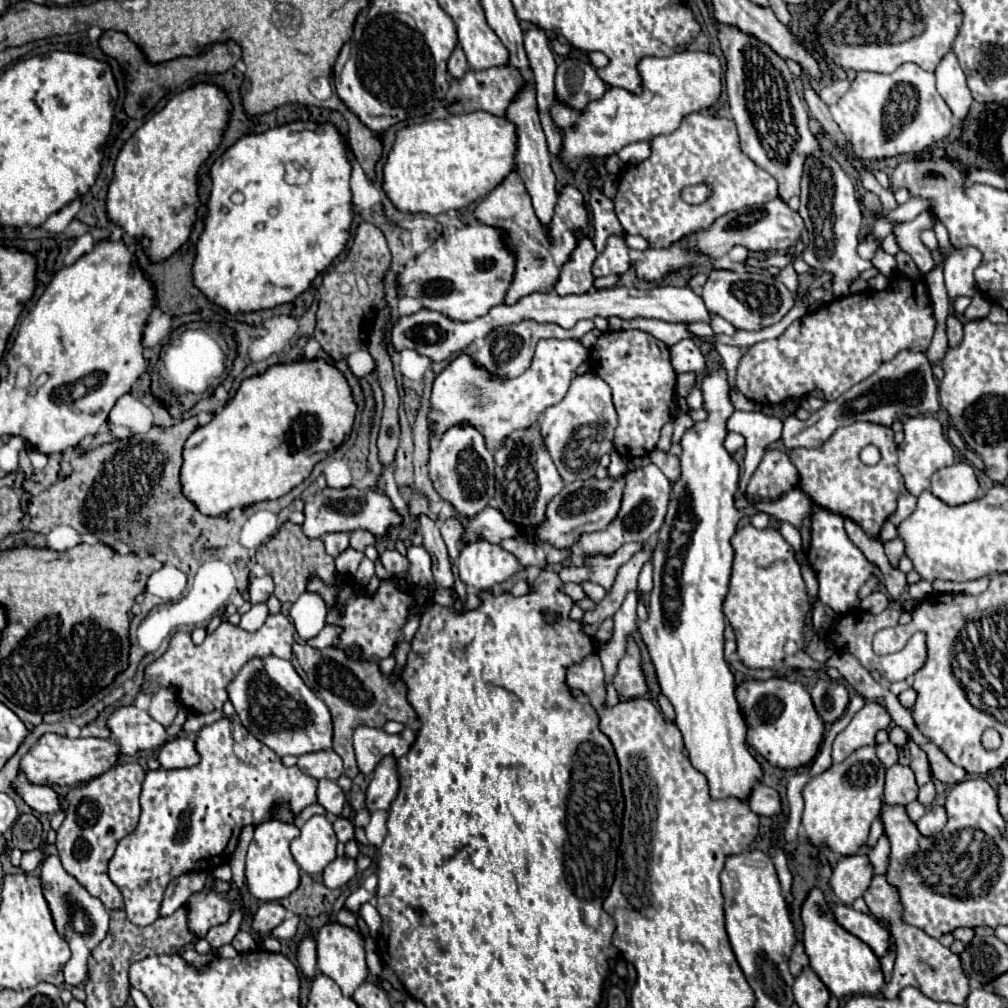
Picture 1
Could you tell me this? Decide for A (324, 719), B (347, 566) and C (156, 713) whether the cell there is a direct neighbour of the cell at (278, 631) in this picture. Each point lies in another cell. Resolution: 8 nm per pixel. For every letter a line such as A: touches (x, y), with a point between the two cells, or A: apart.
A: touches (246, 662)
B: apart
C: touches (172, 689)

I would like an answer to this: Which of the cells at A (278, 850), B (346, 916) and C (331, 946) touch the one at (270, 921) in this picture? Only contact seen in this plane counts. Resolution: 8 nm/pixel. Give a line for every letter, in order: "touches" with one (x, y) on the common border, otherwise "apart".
A: touches (271, 901)
B: apart
C: apart

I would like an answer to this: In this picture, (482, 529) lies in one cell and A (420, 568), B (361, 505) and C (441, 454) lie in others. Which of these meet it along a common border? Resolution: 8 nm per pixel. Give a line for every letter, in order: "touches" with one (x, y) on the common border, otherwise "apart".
A: apart
B: apart
C: touches (477, 514)

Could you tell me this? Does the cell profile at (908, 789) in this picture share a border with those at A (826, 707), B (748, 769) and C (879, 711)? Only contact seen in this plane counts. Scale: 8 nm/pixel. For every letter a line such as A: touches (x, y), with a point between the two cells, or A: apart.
A: apart
B: apart
C: apart

